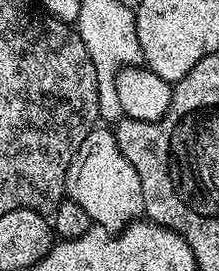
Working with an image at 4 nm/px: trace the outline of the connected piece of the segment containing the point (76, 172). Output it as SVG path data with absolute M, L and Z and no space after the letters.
M93 129L81 140L81 148L69 164L65 194L89 212L94 225L103 226L108 232L118 232L143 214L141 176L137 176L137 168L133 168L121 152L114 129L103 129L107 130Z

